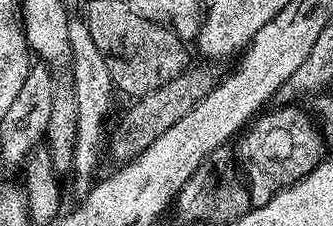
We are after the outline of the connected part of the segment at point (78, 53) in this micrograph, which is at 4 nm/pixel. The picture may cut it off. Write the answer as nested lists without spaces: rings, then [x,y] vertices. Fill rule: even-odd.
[[[71,21],[68,40],[72,44],[74,63],[70,67],[74,73],[74,95],[78,117],[74,162],[77,173],[86,174],[98,162],[98,144],[102,140],[102,124],[110,110],[110,94],[115,93],[114,81],[110,79],[108,64],[104,64],[104,56],[100,56],[100,48],[96,48],[96,43],[92,41],[92,32],[88,32],[85,21]]]

